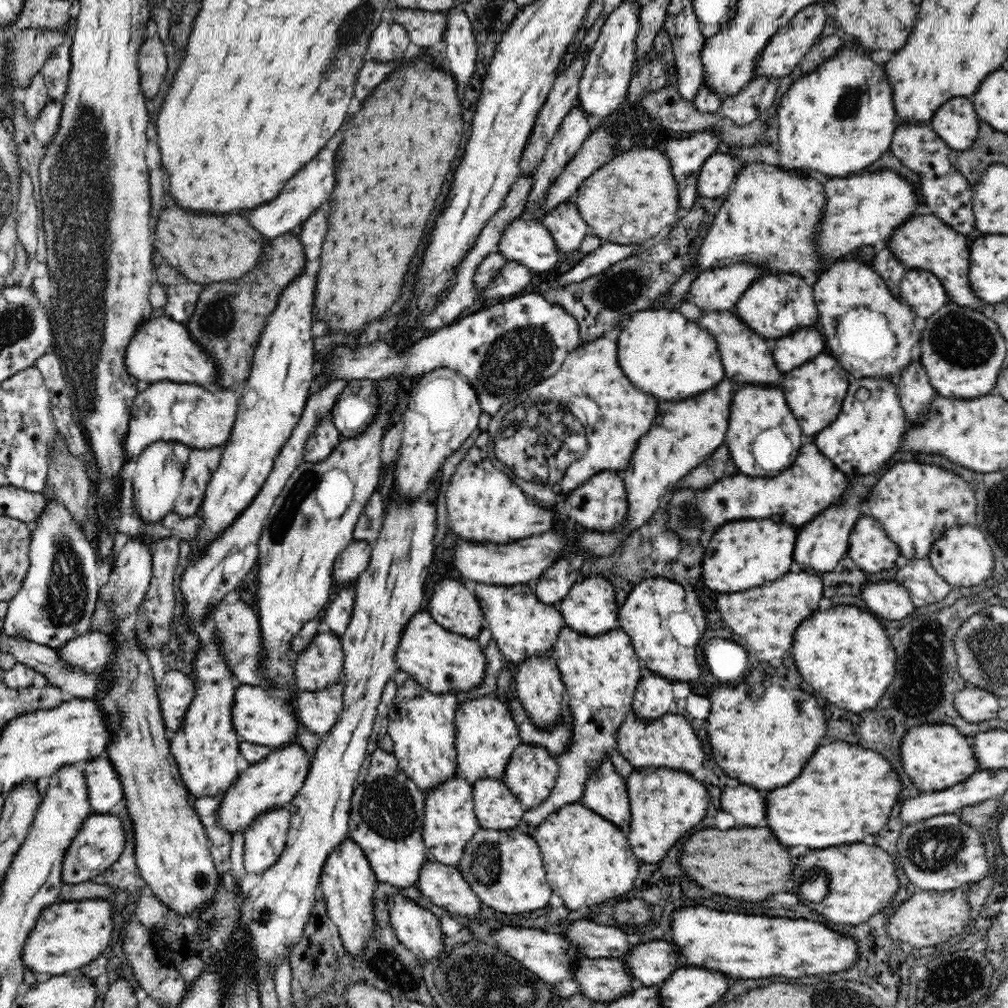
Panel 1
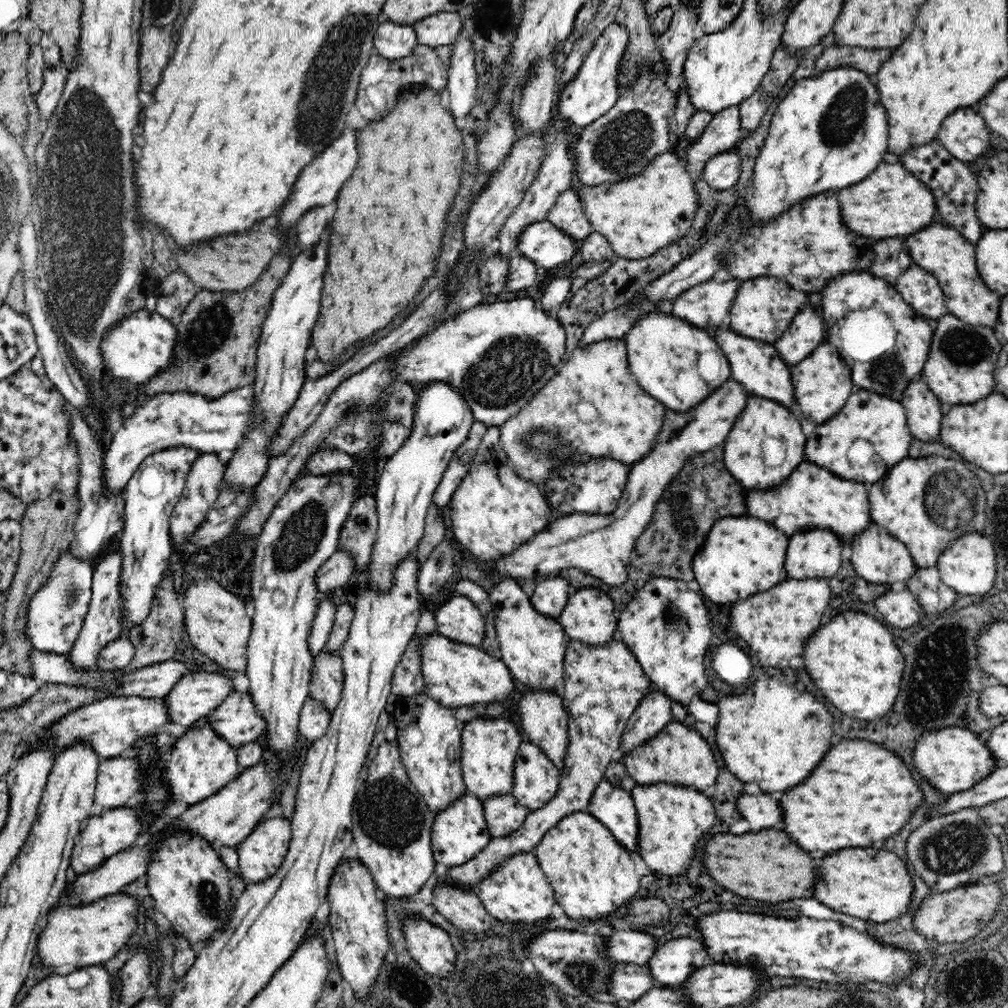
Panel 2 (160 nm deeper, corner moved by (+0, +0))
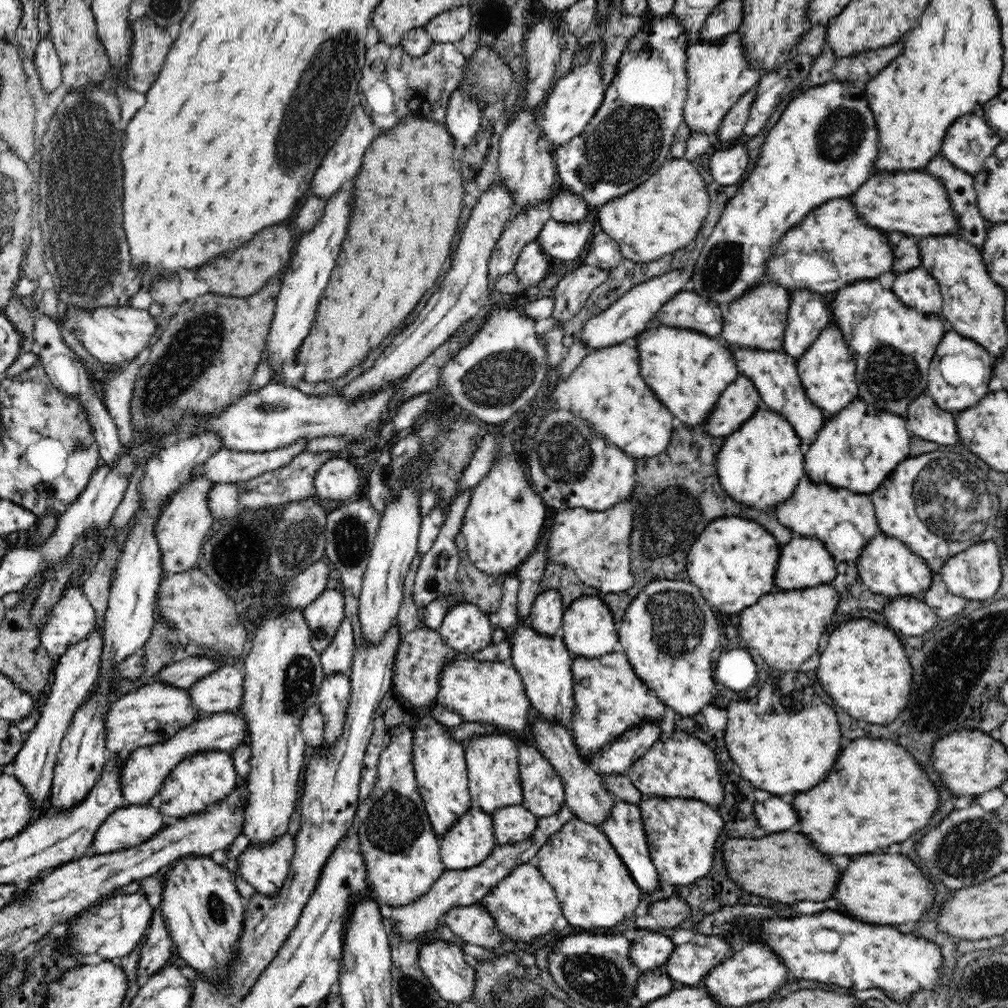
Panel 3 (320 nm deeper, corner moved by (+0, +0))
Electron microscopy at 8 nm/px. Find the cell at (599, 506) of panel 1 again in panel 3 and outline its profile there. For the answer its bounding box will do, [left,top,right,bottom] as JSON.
[528,409,636,511]

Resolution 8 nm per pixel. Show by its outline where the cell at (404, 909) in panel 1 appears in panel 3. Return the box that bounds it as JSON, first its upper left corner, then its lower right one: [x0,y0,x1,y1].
[418,940,476,1004]

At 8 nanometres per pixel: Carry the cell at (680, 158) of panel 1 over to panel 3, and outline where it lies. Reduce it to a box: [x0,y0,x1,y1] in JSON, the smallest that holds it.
[714,88,756,148]

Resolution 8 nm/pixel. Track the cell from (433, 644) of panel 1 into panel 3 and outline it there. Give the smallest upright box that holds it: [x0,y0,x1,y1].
[436,656,531,734]

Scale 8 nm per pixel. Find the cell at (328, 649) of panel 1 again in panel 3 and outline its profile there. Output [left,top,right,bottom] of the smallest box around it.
[317,674,350,746]

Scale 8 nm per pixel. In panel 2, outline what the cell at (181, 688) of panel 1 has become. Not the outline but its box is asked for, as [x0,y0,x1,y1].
[164,672,234,728]

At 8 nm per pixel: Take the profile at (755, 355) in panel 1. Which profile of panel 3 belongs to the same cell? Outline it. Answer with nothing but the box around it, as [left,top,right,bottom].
[730,347,830,447]

